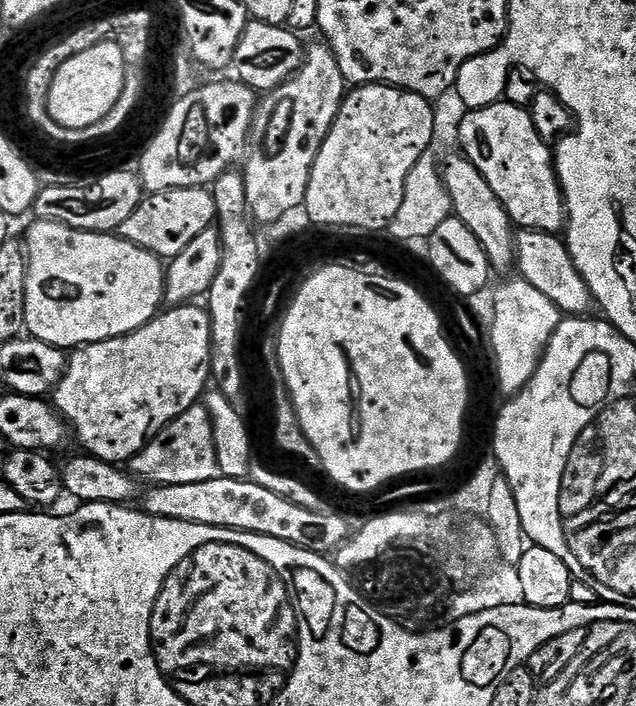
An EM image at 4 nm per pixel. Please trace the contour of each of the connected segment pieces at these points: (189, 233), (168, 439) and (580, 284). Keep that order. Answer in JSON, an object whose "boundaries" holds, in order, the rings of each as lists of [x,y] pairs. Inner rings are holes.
{"boundaries":[[[[211,187],[207,188],[169,188],[167,192],[153,192],[145,195],[138,207],[130,213],[130,218],[122,222],[118,229],[119,236],[126,242],[134,242],[142,250],[159,256],[167,262],[174,259],[202,230],[217,223],[216,203]]],[[[197,402],[193,408],[182,413],[177,420],[170,422],[130,461],[130,471],[141,481],[152,480],[148,482],[156,486],[210,482],[215,476],[221,475],[222,461],[218,437],[207,407]]],[[[529,228],[517,231],[515,267],[518,272],[520,268],[519,275],[526,282],[530,282],[530,286],[535,286],[541,294],[546,294],[546,298],[550,298],[550,302],[554,302],[561,313],[572,318],[584,318],[591,313],[588,311],[592,306],[594,308],[592,291],[574,266],[567,243],[559,235]]]]}

